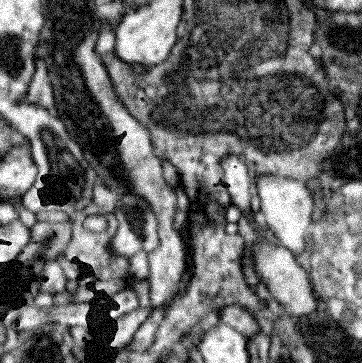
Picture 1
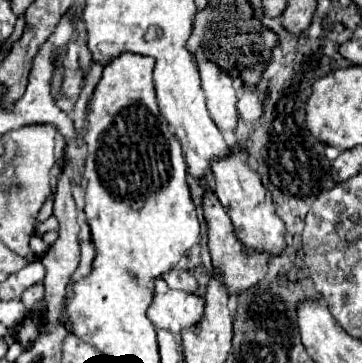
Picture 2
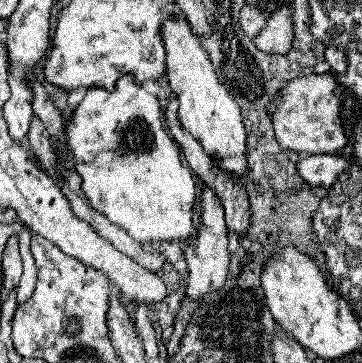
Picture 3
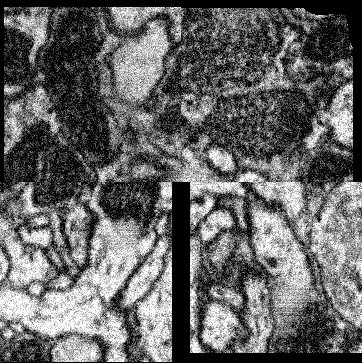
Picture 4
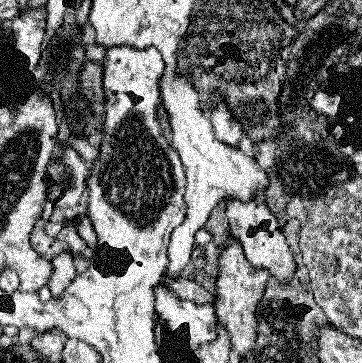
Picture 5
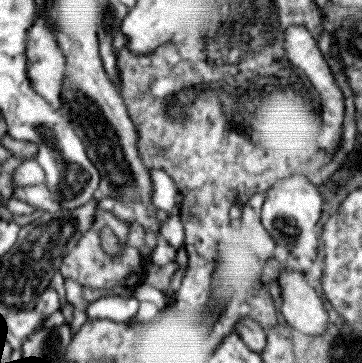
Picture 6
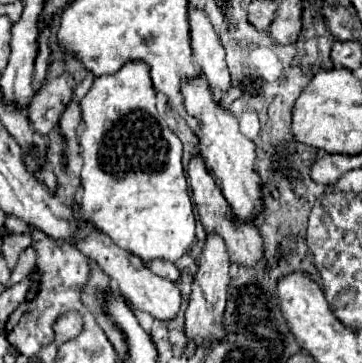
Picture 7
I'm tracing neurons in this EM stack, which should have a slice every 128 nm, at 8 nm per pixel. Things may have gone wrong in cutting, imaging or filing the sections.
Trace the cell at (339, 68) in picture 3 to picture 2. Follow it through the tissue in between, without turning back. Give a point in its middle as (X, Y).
(361, 53)

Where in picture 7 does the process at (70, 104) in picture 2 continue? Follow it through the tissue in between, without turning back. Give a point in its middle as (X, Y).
(45, 109)

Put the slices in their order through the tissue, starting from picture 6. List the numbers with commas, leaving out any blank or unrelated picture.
6, 1, 4, 5, 2, 7, 3

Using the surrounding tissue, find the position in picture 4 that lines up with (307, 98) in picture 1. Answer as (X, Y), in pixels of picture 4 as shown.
(297, 105)

